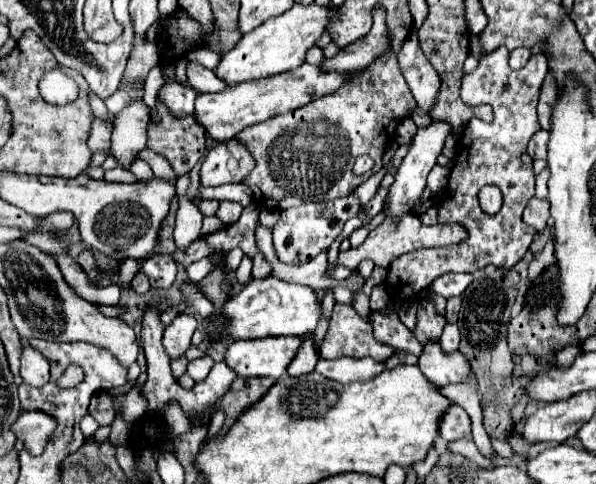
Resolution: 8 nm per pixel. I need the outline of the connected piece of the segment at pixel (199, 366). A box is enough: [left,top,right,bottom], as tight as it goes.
[188,356,212,382]

